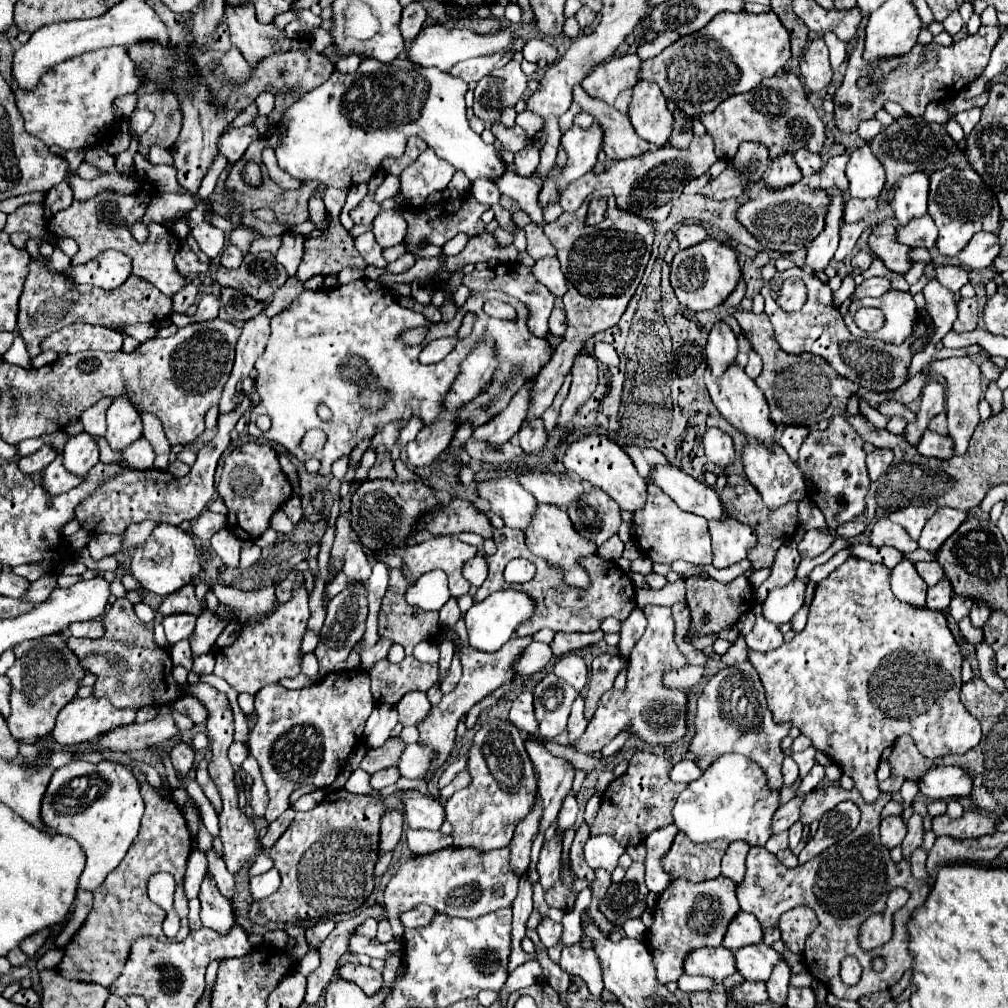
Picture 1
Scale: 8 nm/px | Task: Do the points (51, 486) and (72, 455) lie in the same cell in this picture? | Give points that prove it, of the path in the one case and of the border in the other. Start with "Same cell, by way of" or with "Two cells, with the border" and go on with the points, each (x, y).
Two cells, with the border (62, 452), (63, 464), (65, 468), (69, 472), (71, 472), (71, 474), (76, 474), (77, 476), (88, 475)

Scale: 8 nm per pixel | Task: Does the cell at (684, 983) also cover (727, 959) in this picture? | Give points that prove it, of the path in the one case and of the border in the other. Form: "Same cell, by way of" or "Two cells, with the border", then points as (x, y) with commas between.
Two cells, with the border (684, 973), (691, 976), (699, 975), (712, 978), (716, 982), (716, 985), (718, 987)

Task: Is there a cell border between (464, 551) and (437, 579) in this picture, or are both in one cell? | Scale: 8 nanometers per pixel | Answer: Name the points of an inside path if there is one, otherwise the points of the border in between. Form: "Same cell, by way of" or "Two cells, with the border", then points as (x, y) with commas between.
Two cells, with the border (412, 584), (427, 572), (436, 569), (443, 570), (449, 579), (451, 596)

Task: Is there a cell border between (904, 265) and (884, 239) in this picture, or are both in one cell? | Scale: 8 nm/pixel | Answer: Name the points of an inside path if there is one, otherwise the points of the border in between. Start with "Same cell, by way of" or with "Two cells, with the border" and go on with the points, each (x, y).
Same cell, by way of (890, 258)

